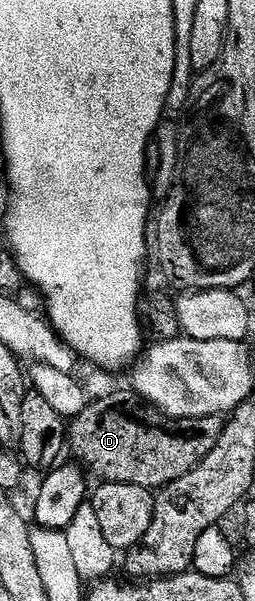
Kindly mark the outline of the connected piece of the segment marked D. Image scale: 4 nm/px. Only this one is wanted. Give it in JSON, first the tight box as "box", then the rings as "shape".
{"box":[69,391,224,490],"shape":[[[134,391],[111,392],[108,396],[103,396],[100,400],[92,399],[87,408],[81,411],[81,414],[72,419],[69,424],[69,452],[80,460],[78,463],[92,477],[100,476],[100,481],[108,484],[125,482],[129,486],[141,486],[158,490],[167,484],[172,484],[177,478],[189,474],[200,464],[217,446],[217,438],[221,438],[223,433],[224,421],[218,416],[202,416],[196,420],[172,420],[164,419],[163,428],[155,420],[150,420],[147,416],[142,416],[138,412],[141,407],[141,401]]]}

